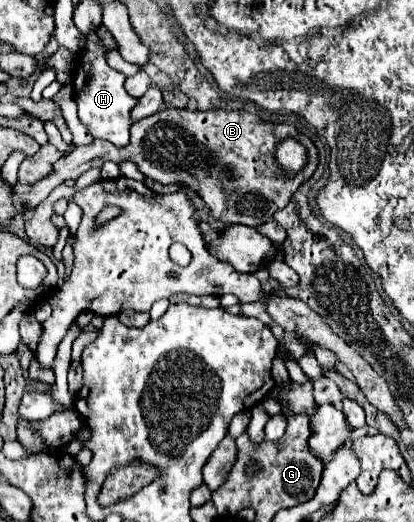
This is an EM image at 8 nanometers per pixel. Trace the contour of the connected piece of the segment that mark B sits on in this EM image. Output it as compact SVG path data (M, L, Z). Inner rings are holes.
M165 108L135 122L131 128L131 142L123 148L117 148L105 140L93 140L87 146L77 146L71 154L63 156L55 164L55 170L47 178L33 184L29 192L21 194L21 200L27 204L27 210L33 210L55 186L63 184L67 178L77 180L83 172L101 168L107 160L115 164L133 160L145 176L161 184L181 182L183 186L193 188L207 202L211 214L227 226L245 224L257 228L269 222L279 208L287 206L295 190L313 176L319 158L317 152L313 152L311 140L297 132L293 124L277 126L263 122L259 116L249 114L247 110L217 108L207 112L191 112L185 108ZM283 136L299 138L309 150L309 164L295 178L285 178L275 160L271 160L275 140L281 140Z

